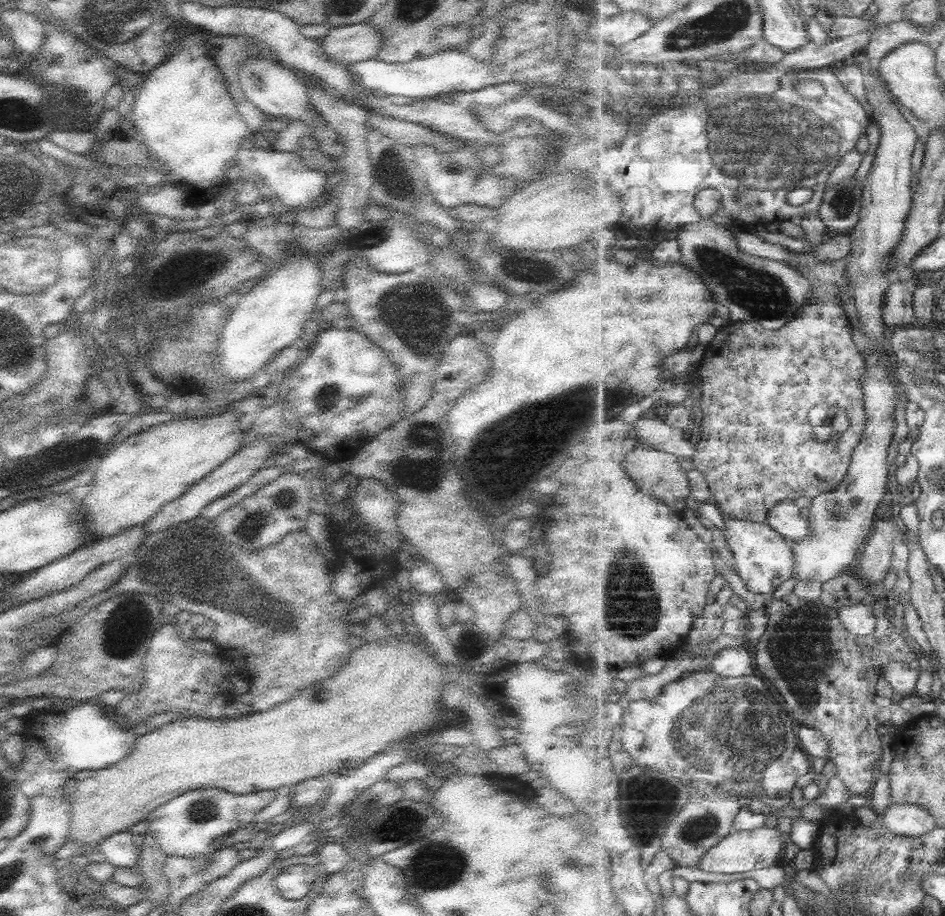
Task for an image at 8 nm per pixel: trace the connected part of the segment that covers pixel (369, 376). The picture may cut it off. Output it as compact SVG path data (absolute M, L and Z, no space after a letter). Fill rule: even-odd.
M325 327L312 339L301 359L285 380L289 386L285 398L301 424L310 435L309 452L320 456L326 463L350 457L359 447L369 442L379 432L395 425L403 418L404 391L397 367L387 354L359 330L353 327L339 329ZM359 398L359 402L351 399Z

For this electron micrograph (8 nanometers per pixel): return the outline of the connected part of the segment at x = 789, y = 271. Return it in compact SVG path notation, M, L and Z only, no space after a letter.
M710 218L679 228L675 233L680 244L681 262L685 268L697 272L701 276L701 280L705 280L705 284L709 286L718 306L724 306L729 310L730 322L749 323L753 320L761 322L762 326L769 328L770 331L779 330L795 319L801 309L805 309L809 303L815 301L813 284L811 284L811 280L807 280L803 274L787 263L745 253L736 243L732 230L733 225L716 223Z

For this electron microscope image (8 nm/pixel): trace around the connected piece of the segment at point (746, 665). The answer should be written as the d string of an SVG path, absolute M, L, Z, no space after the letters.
M747 646L727 647L713 658L709 670L722 677L745 676L754 672L754 657Z

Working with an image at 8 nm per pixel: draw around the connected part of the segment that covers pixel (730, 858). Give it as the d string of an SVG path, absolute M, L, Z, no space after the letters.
M763 827L757 830L741 830L731 832L724 840L713 847L700 862L699 868L705 872L716 872L717 874L739 874L739 872L751 872L758 868L767 868L779 864L784 844L781 832L774 828Z

